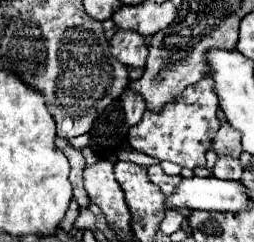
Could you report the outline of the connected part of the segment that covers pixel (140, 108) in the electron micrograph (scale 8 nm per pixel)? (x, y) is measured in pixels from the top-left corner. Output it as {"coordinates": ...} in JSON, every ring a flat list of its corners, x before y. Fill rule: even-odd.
{"coordinates":[[124,91,122,95,122,107,124,107,124,121,126,127,130,129,132,125,136,125,142,119,144,113,144,99,132,91]]}

